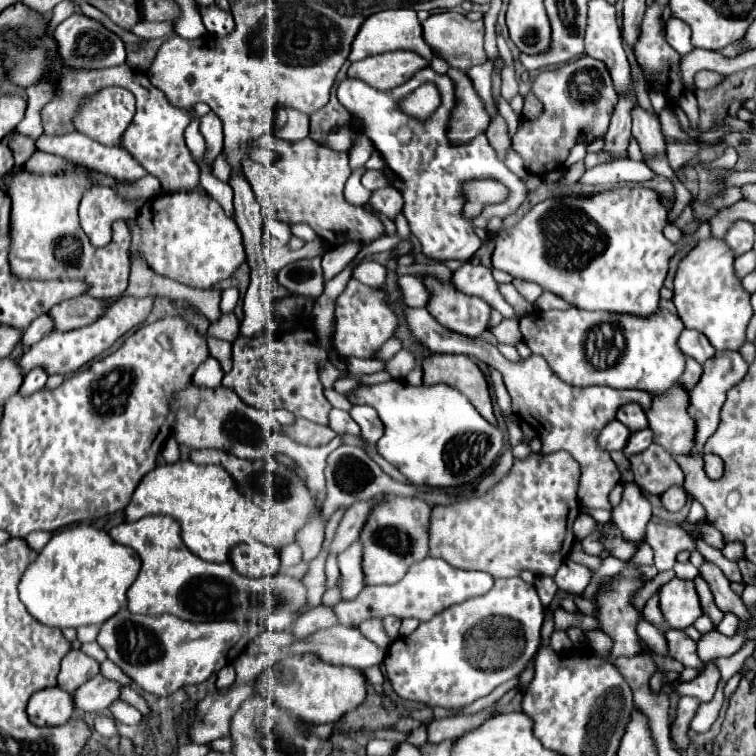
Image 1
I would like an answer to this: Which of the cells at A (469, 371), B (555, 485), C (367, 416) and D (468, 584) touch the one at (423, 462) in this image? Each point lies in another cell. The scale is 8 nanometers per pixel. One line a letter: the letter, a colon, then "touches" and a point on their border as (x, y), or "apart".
A: touches (465, 397)
B: touches (464, 483)
C: touches (377, 415)
D: apart

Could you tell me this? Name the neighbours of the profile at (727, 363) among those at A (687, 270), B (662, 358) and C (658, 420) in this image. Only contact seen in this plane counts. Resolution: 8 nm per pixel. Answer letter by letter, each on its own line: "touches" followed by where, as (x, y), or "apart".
A: touches (727, 350)
B: apart
C: touches (694, 423)

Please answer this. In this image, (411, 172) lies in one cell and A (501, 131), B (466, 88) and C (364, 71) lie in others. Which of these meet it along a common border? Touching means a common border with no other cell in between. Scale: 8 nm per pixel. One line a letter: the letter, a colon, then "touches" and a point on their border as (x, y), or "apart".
A: touches (493, 148)
B: touches (451, 114)
C: touches (386, 89)

